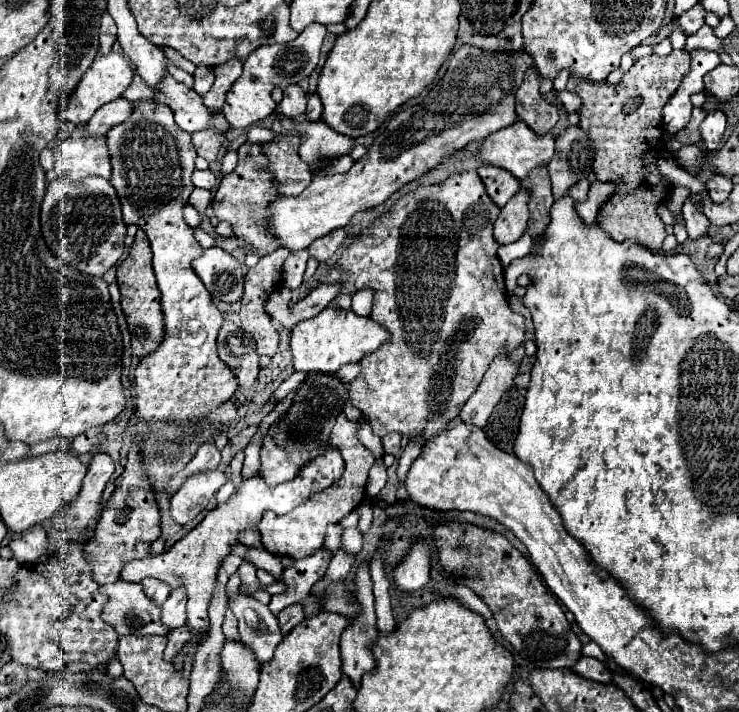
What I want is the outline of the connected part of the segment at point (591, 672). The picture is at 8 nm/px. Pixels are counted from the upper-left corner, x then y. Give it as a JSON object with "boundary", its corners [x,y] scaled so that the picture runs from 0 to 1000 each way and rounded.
{"boundary":[[[788,921],[788,927],[774,941],[785,944],[785,949],[793,949],[793,952],[815,958],[815,961],[825,961],[828,958],[828,944],[820,938],[817,930],[806,927],[806,924]]]}

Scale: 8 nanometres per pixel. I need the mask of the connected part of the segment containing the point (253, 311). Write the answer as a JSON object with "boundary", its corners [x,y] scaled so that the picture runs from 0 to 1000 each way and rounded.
{"boundary":[[[371,351],[368,357],[355,360],[352,368],[344,376],[338,376],[336,385],[333,385],[327,433],[325,433],[325,458],[344,472],[344,478],[346,478],[346,494],[349,497],[371,500],[376,494],[379,472],[376,472],[376,466],[373,466],[373,461],[368,455],[368,447],[360,441],[357,430],[360,430],[360,421],[365,419],[365,413],[379,404],[379,396],[382,396],[382,374],[384,374],[384,368],[387,368],[390,360],[392,360],[390,351]]]}

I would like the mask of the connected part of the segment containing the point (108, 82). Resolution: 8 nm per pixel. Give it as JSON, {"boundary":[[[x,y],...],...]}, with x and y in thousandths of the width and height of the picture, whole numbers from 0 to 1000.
{"boundary":[[[149,73],[149,76],[135,76],[130,79],[124,96],[111,107],[106,124],[100,126],[100,132],[89,140],[87,152],[84,152],[84,166],[92,169],[92,171],[100,171],[100,174],[114,174],[119,171],[127,157],[143,146],[143,143],[152,143],[157,138],[165,135],[165,129],[179,118],[179,110],[181,110],[184,98],[179,96],[179,90],[173,87],[171,79],[160,76],[160,73]]]}

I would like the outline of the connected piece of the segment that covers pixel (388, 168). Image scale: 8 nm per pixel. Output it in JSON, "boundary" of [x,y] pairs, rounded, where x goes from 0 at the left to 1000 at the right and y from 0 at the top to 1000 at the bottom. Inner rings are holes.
{"boundary":[[[622,65],[606,90],[601,110],[563,149],[552,149],[509,191],[501,213],[465,244],[425,244],[422,258],[403,275],[376,275],[363,289],[363,312],[376,348],[403,354],[428,334],[465,320],[474,306],[495,292],[520,287],[539,264],[566,253],[604,219],[658,194],[660,188],[698,171],[696,129],[706,118],[709,98],[720,90],[714,73],[660,73]]]}

